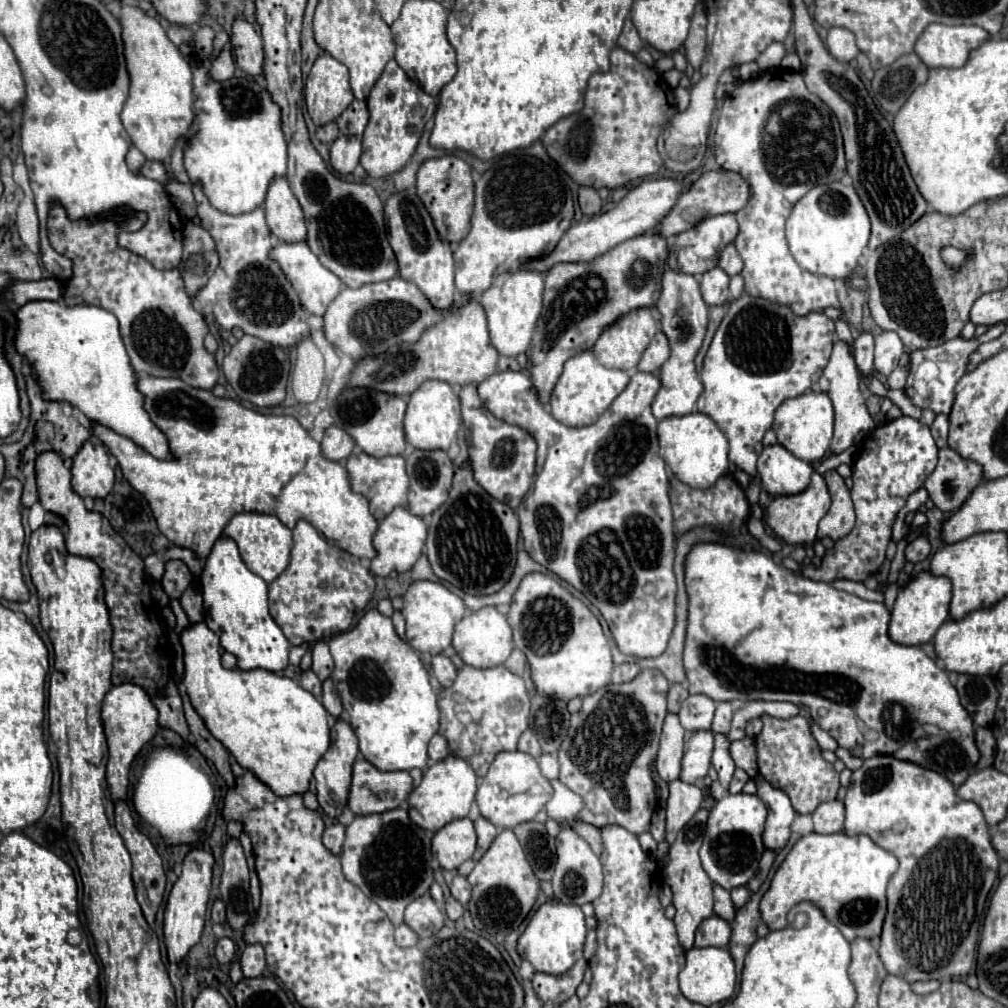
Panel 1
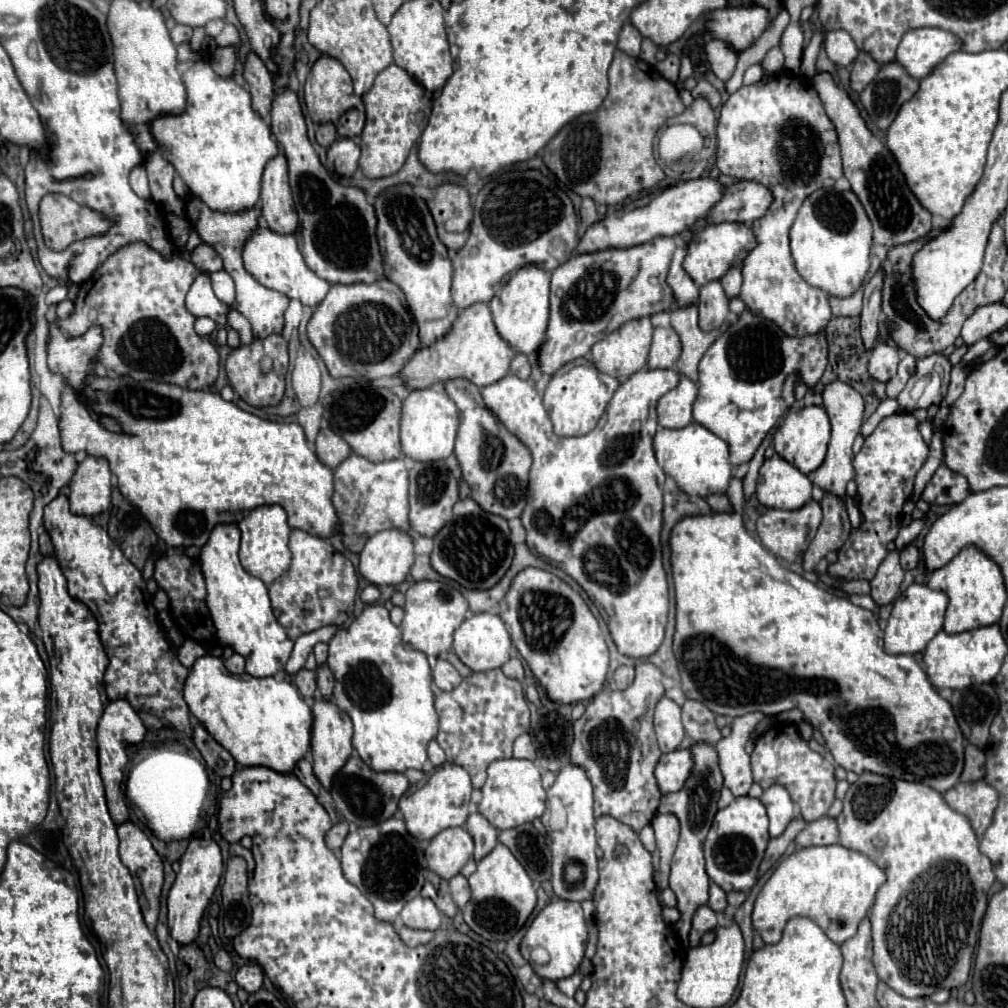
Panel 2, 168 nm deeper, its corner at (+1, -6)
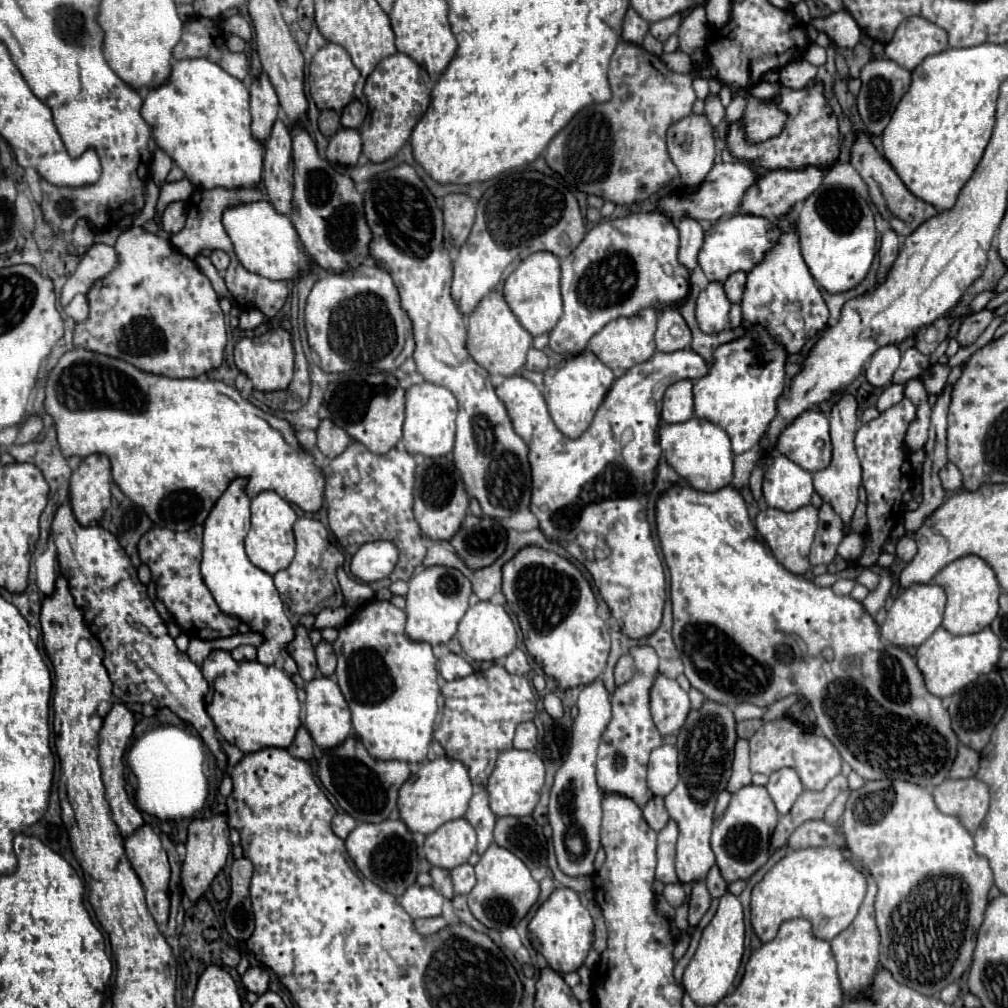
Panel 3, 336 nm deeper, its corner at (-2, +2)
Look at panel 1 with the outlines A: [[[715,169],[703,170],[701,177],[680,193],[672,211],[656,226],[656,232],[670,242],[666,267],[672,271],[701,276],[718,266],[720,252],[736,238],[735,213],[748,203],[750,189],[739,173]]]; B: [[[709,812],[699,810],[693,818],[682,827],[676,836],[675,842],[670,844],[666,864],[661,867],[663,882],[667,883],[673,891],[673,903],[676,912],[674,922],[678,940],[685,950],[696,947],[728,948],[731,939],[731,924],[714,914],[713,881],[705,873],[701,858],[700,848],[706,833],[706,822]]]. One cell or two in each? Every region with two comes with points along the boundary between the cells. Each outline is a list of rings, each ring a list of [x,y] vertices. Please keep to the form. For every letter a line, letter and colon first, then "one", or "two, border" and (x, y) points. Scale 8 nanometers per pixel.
A: two, border (734, 214), (722, 213), (707, 216), (693, 226), (678, 233), (670, 242)
B: two, border (714, 914), (705, 918), (696, 928), (694, 932), (694, 945)

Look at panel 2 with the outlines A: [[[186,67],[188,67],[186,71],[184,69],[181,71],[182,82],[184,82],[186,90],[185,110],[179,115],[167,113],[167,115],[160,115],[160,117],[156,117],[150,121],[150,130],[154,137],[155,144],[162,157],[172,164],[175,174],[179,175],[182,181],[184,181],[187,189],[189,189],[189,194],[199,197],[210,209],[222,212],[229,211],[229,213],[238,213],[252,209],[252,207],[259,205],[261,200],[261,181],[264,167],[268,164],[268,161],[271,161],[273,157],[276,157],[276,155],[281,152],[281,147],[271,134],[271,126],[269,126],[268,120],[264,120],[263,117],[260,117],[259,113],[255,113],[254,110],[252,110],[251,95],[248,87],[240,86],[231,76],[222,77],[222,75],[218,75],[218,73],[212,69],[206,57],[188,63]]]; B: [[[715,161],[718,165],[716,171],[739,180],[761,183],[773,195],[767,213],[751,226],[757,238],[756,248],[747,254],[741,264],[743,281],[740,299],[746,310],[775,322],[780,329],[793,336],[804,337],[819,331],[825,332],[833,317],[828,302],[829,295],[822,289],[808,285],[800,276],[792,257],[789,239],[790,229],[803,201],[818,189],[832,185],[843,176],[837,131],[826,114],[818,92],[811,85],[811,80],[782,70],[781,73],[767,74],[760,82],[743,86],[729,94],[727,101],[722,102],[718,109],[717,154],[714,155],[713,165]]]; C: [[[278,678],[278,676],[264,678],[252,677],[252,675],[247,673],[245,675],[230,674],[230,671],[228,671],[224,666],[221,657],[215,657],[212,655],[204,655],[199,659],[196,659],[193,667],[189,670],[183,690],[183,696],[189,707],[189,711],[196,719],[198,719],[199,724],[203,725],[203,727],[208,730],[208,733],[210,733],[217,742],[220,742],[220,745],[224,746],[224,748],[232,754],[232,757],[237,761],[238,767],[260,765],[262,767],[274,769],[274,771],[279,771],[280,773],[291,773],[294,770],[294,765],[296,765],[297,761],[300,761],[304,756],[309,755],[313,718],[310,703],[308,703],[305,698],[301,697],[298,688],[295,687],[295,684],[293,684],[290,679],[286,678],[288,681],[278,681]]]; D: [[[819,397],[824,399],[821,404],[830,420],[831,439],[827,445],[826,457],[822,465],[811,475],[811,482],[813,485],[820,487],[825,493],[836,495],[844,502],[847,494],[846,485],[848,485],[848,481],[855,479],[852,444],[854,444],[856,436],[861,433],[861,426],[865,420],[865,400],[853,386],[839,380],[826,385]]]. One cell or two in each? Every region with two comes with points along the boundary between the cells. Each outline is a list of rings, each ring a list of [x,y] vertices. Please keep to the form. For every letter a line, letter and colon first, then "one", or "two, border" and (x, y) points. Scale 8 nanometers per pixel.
A: one
B: one
C: one
D: one

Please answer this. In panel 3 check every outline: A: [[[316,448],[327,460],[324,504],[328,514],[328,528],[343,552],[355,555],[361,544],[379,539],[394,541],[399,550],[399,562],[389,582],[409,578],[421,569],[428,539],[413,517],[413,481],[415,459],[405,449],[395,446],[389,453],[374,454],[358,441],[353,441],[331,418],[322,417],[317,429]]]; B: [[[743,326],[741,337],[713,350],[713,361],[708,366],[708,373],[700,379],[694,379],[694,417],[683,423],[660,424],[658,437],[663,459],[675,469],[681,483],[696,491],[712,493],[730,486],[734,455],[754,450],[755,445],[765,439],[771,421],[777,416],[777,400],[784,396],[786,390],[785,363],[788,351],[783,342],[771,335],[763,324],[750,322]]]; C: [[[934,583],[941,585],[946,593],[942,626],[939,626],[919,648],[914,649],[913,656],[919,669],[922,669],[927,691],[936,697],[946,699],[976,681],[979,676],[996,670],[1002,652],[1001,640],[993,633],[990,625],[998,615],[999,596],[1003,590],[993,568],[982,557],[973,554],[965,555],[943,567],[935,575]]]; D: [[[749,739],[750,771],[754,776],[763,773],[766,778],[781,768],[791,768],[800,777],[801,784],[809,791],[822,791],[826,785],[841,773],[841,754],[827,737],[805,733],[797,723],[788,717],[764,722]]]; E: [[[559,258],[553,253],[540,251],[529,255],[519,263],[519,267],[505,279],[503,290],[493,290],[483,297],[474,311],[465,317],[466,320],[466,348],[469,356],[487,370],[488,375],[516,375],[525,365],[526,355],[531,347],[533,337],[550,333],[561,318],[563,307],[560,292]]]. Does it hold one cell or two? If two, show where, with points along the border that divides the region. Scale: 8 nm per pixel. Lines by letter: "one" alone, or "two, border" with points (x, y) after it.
A: two, border (353, 441), (337, 456), (327, 461)
B: two, border (694, 416), (696, 415), (699, 418), (704, 418), (718, 424), (726, 432), (734, 454)
C: two, border (942, 627), (955, 634), (977, 632), (985, 626), (989, 627)
D: one
E: two, border (501, 291), (508, 308), (532, 337)

